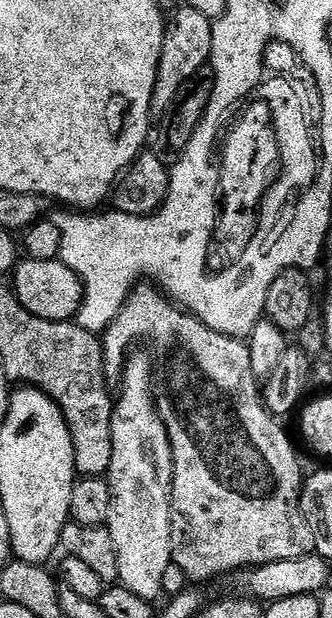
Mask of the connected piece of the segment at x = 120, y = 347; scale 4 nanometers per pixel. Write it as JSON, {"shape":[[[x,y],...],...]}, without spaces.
{"shape":[[[139,284],[136,285],[135,289],[131,291],[131,295],[125,300],[125,304],[121,308],[121,312],[117,312],[117,316],[109,324],[109,328],[103,331],[101,335],[101,341],[103,345],[103,362],[104,362],[104,372],[106,374],[106,380],[108,383],[115,384],[120,381],[123,377],[123,363],[128,354],[132,353],[133,347],[131,346],[134,342],[151,342],[151,347],[149,347],[150,353],[153,355],[153,386],[155,392],[155,409],[158,410],[161,420],[165,424],[167,429],[167,435],[171,441],[171,451],[173,452],[174,460],[174,476],[172,478],[172,493],[171,493],[171,512],[170,512],[170,540],[171,540],[171,559],[172,563],[181,568],[184,575],[186,575],[188,581],[193,584],[199,584],[195,582],[205,582],[211,580],[217,576],[221,576],[227,572],[234,572],[250,568],[252,566],[260,566],[265,563],[275,563],[277,560],[289,560],[289,559],[299,559],[301,556],[312,553],[315,549],[315,541],[313,540],[313,532],[309,532],[309,524],[305,524],[305,516],[301,512],[299,507],[299,494],[303,490],[303,484],[305,481],[305,470],[299,467],[299,454],[295,451],[295,446],[291,443],[291,438],[289,435],[283,431],[283,426],[276,415],[271,414],[267,407],[263,405],[263,400],[261,397],[261,382],[260,379],[256,378],[253,372],[253,360],[249,360],[249,348],[247,347],[246,341],[242,338],[234,338],[233,336],[225,336],[221,332],[217,332],[213,328],[209,328],[209,324],[205,324],[201,319],[199,319],[196,314],[191,313],[189,310],[183,309],[182,306],[176,304],[172,299],[168,298],[162,290],[156,288],[151,284]]]}

